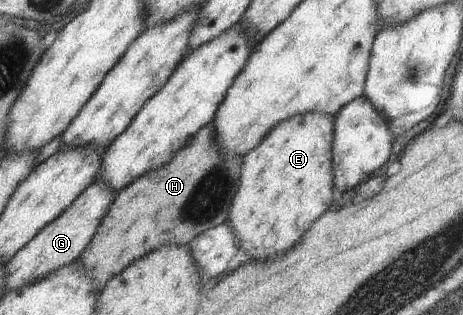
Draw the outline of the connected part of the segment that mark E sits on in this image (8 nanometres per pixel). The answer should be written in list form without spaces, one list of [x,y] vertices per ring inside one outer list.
[[[329,113],[299,114],[275,124],[267,136],[245,156],[242,156],[239,184],[231,198],[230,210],[227,212],[226,225],[231,228],[237,251],[246,257],[244,265],[255,264],[259,260],[277,260],[289,254],[301,236],[311,228],[311,223],[323,214],[332,200],[337,196],[333,188],[331,170],[331,142],[333,140],[333,116]]]

